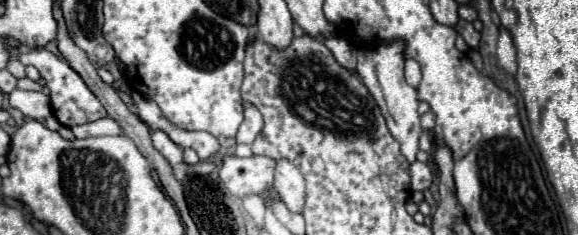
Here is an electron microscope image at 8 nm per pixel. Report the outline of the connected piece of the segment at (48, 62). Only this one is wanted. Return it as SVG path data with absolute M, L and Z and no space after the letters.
M41 48L41 50L31 50L29 54L21 54L19 60L23 64L33 64L41 78L45 80L47 88L49 88L49 96L51 96L51 108L53 108L53 114L55 118L63 124L63 126L77 126L77 124L87 124L87 122L93 122L93 120L99 120L103 116L107 116L105 108L101 106L101 102L95 98L95 94L85 86L85 82L81 80L81 76L67 64L65 58L59 58L55 56L53 52Z

